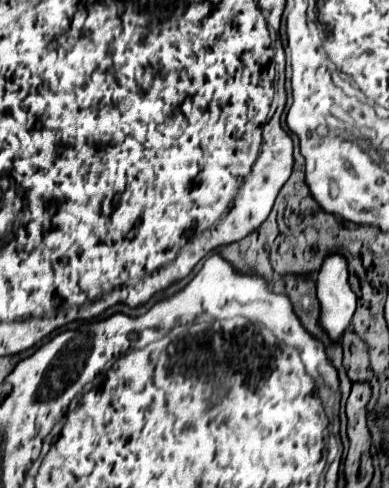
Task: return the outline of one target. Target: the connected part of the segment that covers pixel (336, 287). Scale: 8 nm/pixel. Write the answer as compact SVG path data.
M342 253L326 255L316 283L322 313L320 325L336 341L356 311L356 295L348 283L348 259Z

